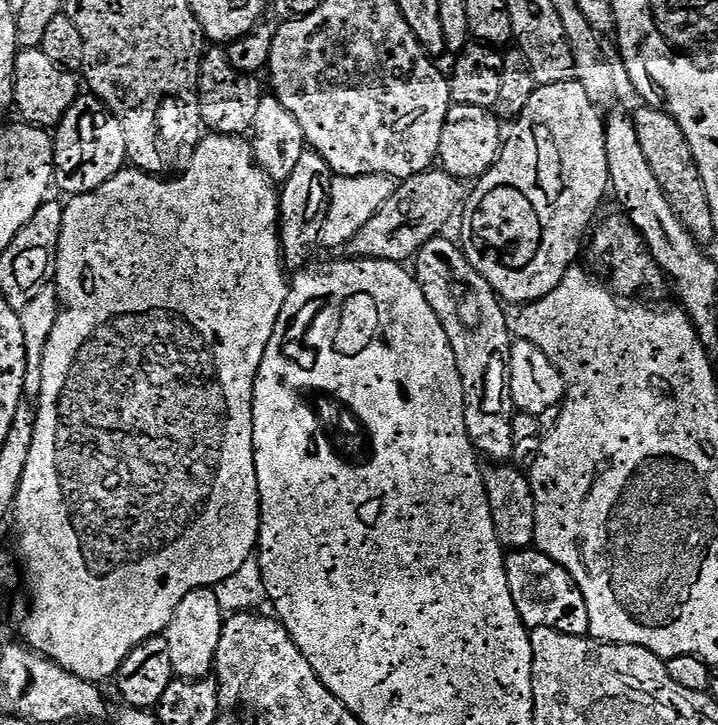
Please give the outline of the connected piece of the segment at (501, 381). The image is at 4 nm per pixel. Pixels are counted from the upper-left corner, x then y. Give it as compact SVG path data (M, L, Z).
M437 238L426 242L414 257L414 275L420 284L422 294L426 294L426 302L438 314L438 322L442 322L442 330L446 330L446 338L450 338L450 346L454 350L454 358L458 366L458 374L462 378L464 391L464 417L468 437L472 439L477 453L481 457L489 456L492 462L508 462L512 459L514 434L512 433L512 417L514 405L512 395L508 393L508 355L514 339L510 331L510 320L504 311L505 305L499 296L492 291L480 275L473 270L465 258L459 243L452 244L445 238Z

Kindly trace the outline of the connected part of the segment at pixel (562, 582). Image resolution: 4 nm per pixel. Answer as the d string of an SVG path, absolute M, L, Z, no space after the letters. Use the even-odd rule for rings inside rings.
M535 547L512 550L505 555L506 582L510 582L510 594L514 598L514 606L528 629L553 628L562 634L571 636L587 636L590 626L590 614L586 610L586 598L582 598L582 590L574 582L574 578L554 558Z

